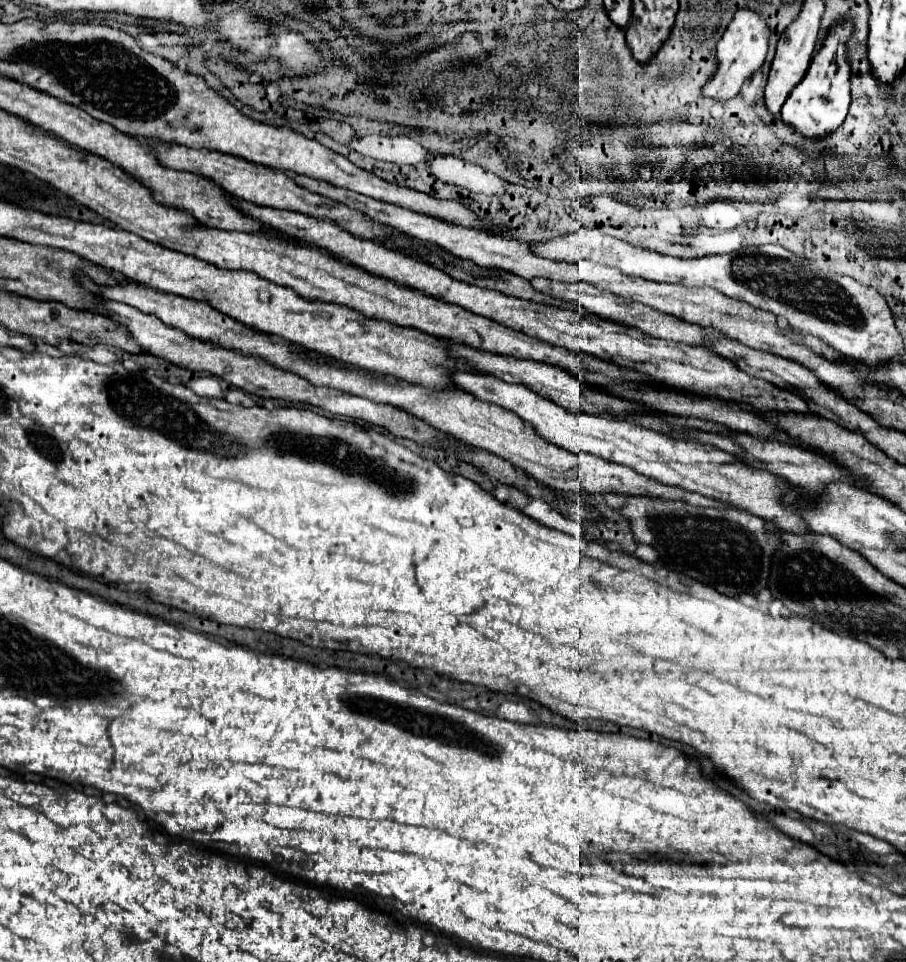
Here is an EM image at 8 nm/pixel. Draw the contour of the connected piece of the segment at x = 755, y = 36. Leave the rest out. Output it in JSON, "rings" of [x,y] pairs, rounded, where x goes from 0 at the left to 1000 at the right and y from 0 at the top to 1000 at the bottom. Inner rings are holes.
{"rings":[[[815,10],[808,25],[799,33],[797,42],[790,48],[790,60],[792,60],[792,71],[790,77],[781,87],[775,89],[775,100],[777,102],[788,102],[788,104],[804,104],[810,102],[819,87],[832,79],[832,75],[841,69],[845,54],[848,54],[848,25],[828,10]]]}

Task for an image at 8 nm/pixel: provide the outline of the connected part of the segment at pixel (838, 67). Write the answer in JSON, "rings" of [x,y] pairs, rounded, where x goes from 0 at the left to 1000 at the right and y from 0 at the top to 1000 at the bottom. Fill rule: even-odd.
{"rings":[[[925,23],[912,37],[909,46],[896,60],[896,71],[892,71],[887,83],[874,94],[868,108],[863,110],[863,127],[874,133],[874,137],[901,148],[912,146],[923,137],[934,121],[938,110],[938,67],[936,67],[936,42],[940,35],[938,23]]]}

